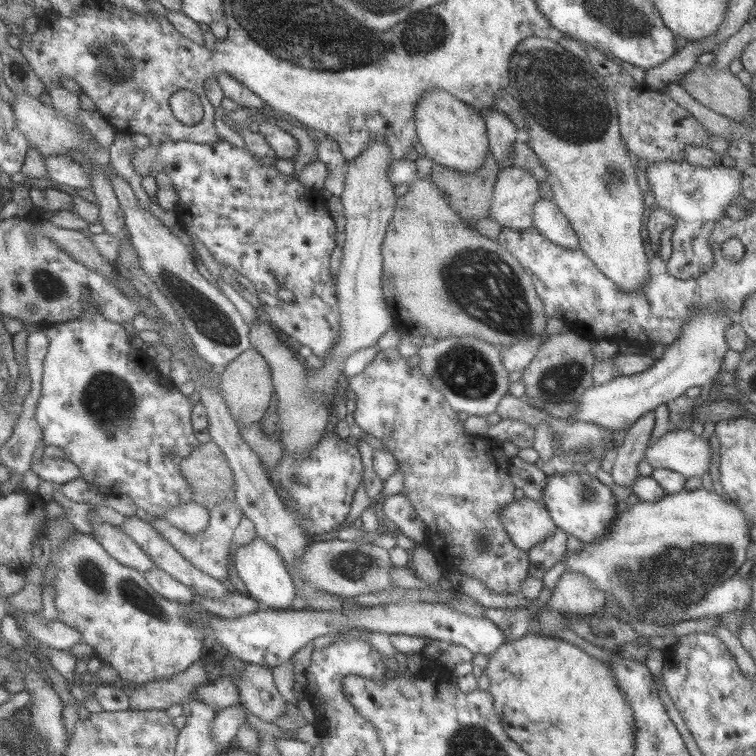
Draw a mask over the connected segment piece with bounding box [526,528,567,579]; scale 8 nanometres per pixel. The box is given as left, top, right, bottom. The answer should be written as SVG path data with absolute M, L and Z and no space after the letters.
M556 528L552 536L526 552L530 561L529 576L541 579L549 568L562 560L566 552L566 538L567 534Z

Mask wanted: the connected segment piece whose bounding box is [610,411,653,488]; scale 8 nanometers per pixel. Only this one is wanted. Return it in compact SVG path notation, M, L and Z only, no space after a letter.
M653 411L640 416L627 430L623 440L614 450L610 475L615 484L629 487L639 477L637 463L643 459L645 447L653 430Z

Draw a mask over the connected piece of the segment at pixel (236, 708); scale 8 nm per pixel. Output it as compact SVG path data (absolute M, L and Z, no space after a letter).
M240 703L239 705L233 705L225 710L221 710L215 717L215 723L213 723L213 736L215 740L219 740L221 748L224 751L229 750L231 742L237 736L241 724L247 723L247 714L245 710L247 708Z

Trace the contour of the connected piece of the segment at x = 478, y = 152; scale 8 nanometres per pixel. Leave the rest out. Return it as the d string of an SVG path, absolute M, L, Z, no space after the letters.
M431 90L425 92L416 109L416 126L420 143L434 163L457 169L464 174L474 174L485 165L489 150L488 125L476 108L466 104L451 92Z

